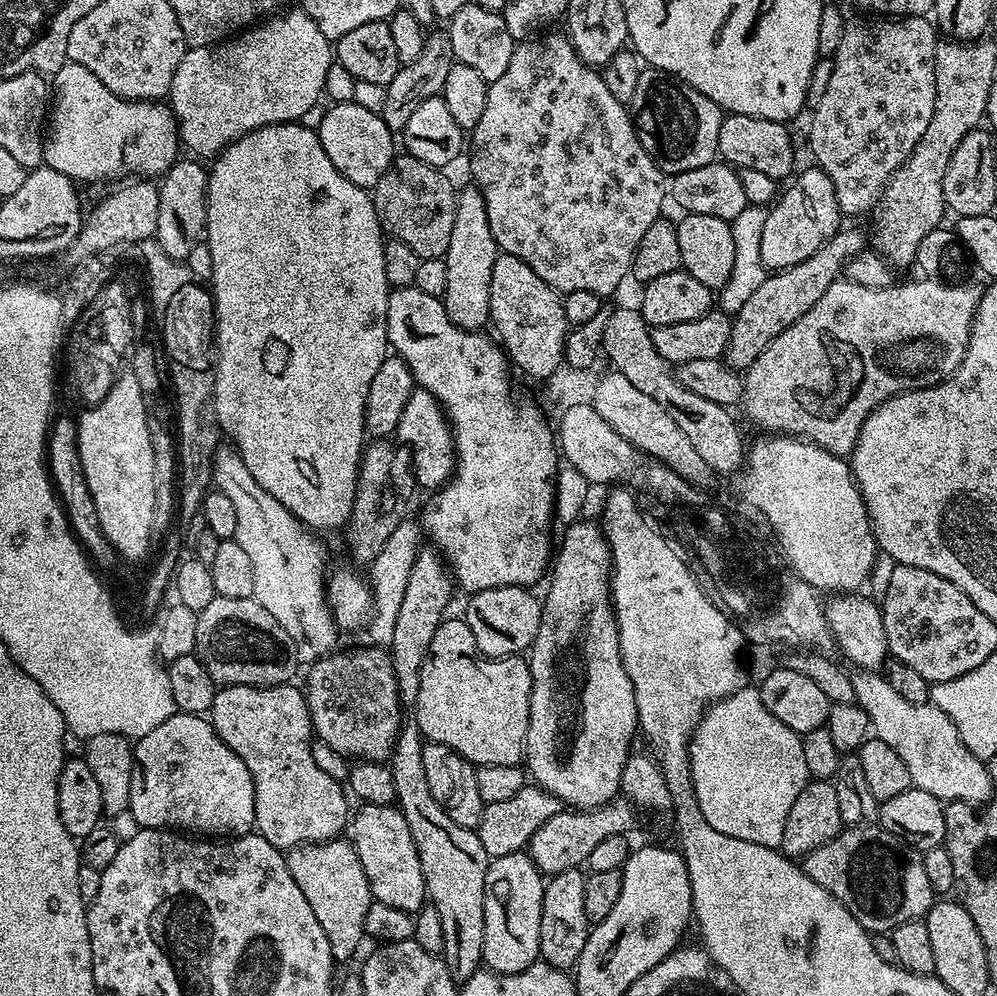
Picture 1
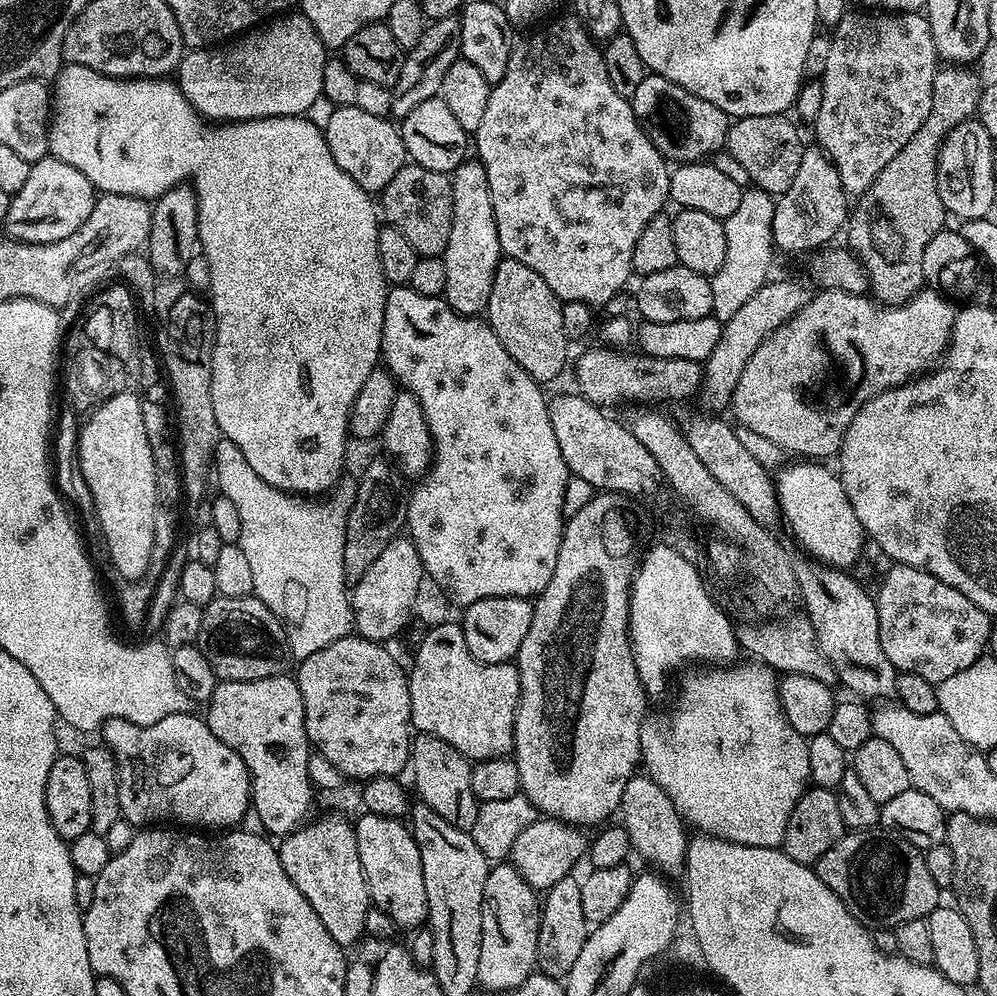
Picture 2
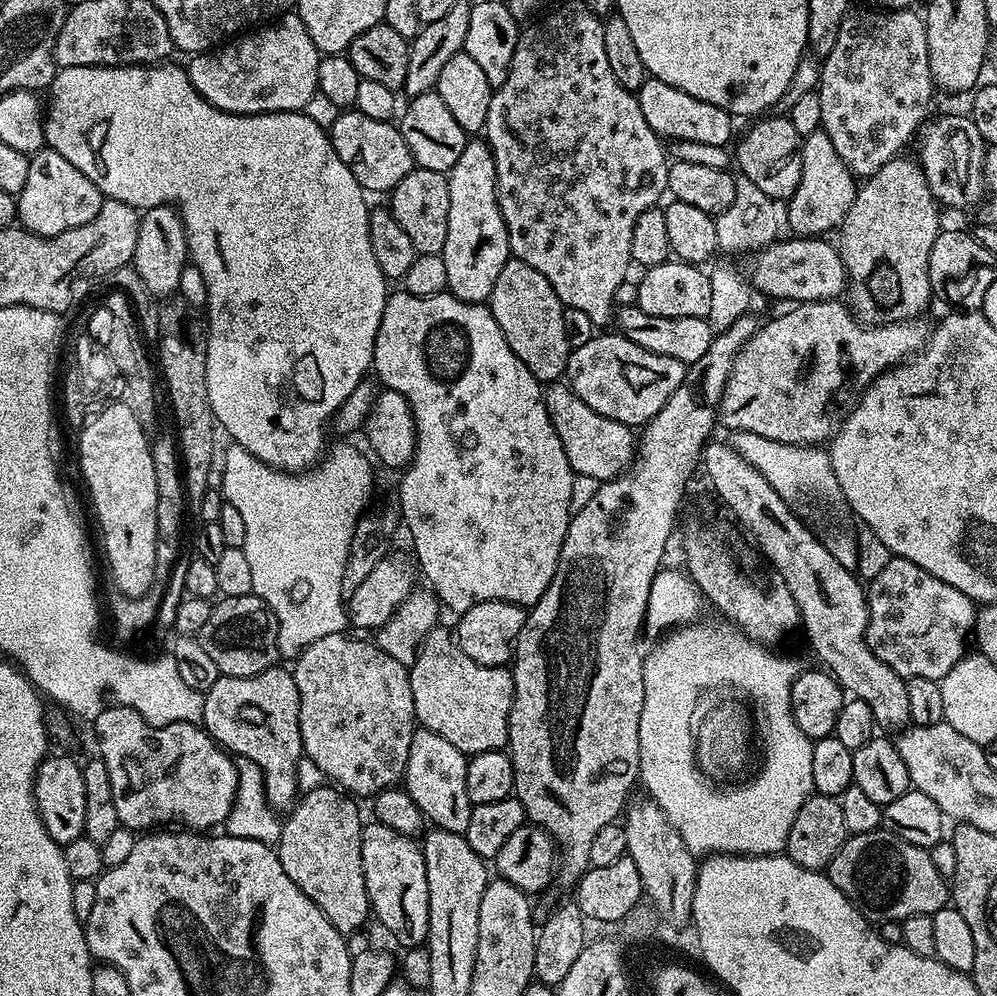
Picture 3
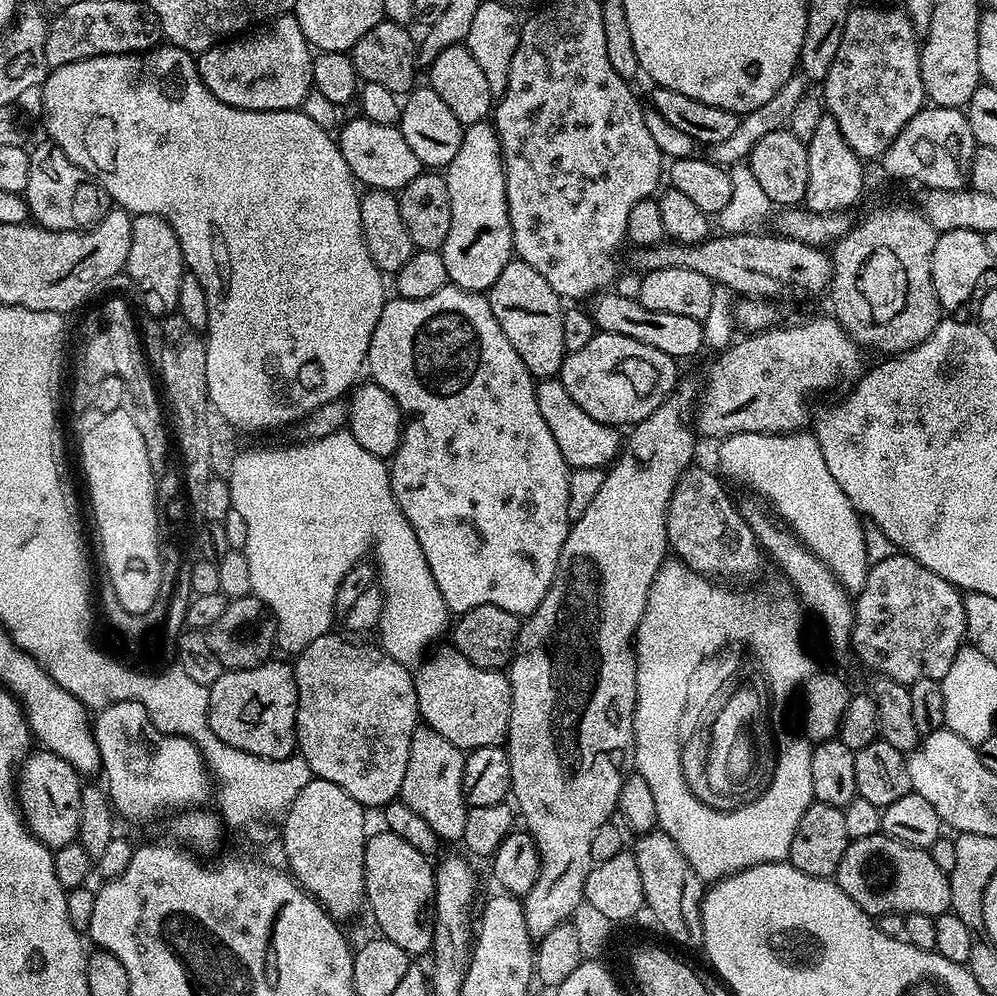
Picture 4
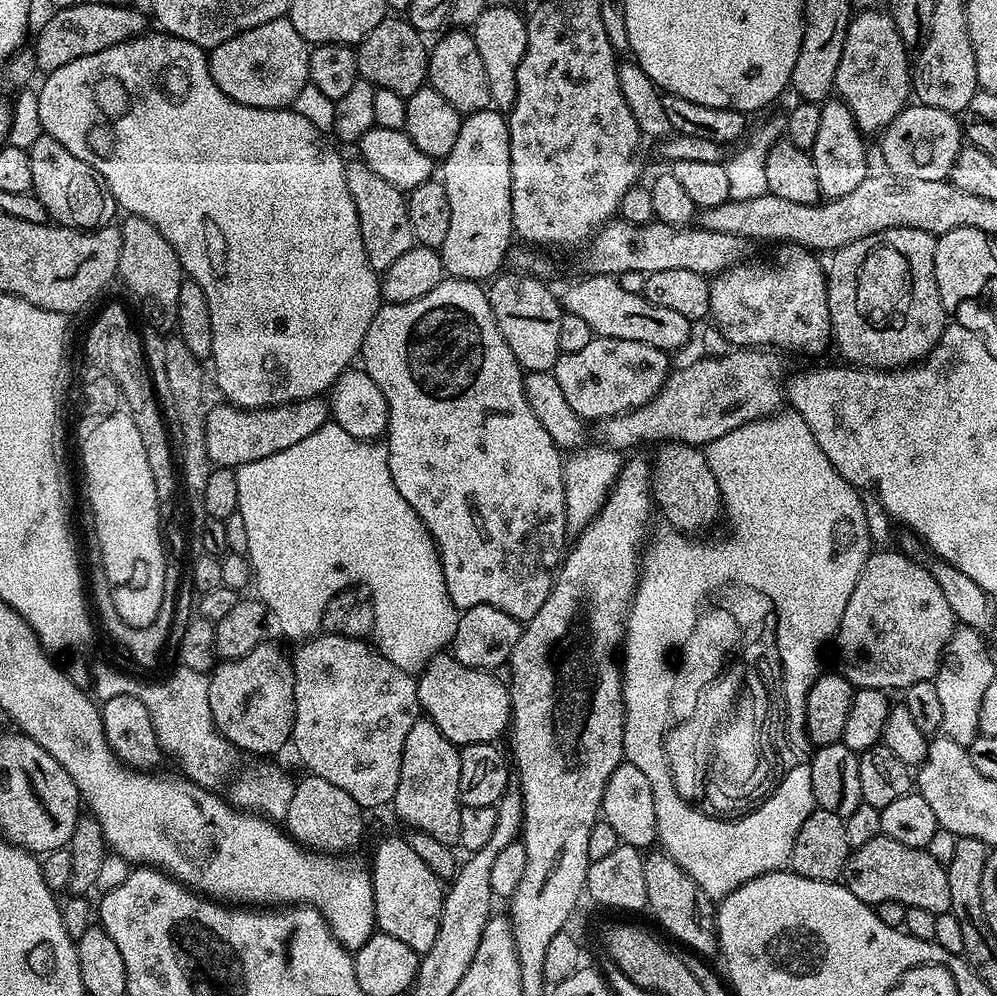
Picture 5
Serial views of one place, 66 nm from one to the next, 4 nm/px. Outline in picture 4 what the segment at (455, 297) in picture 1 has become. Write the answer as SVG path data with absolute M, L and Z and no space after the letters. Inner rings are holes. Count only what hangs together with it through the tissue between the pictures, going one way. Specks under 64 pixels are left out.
M491 123L469 124L465 127L462 146L458 146L454 162L448 164L446 179L450 190L450 234L446 234L446 242L439 251L446 262L446 274L455 287L467 292L487 293L494 286L498 274L502 274L502 270L514 259L504 159L500 153L500 139Z

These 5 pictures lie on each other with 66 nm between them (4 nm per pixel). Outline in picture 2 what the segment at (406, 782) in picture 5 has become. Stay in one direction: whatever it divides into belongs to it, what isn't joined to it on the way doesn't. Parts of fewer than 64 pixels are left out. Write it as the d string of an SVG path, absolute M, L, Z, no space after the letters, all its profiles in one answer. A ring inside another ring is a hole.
M420 734L412 741L411 772L412 780L416 783L417 790L420 791L419 803L430 806L430 810L434 810L434 814L442 814L442 818L446 818L446 822L450 822L450 826L471 830L480 804L470 786L472 764L468 757L463 756L458 750L454 750L454 746L442 742L442 738Z

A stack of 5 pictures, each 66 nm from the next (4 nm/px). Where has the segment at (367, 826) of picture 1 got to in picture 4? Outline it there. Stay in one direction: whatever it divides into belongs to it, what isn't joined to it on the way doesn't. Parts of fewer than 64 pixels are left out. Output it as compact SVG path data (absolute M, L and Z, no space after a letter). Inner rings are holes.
M379 830L367 837L364 842L364 894L367 907L372 907L372 916L380 927L379 935L400 946L409 957L420 958L432 950L432 917L434 915L434 897L436 894L436 873L434 864L423 856L410 842L398 838L398 834Z

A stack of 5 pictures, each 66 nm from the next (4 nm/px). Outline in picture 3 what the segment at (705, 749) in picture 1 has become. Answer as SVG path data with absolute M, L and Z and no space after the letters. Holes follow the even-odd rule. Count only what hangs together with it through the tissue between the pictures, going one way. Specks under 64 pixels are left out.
M705 619L703 622L693 623L691 626L680 626L675 630L669 631L665 640L660 640L656 644L656 649L652 653L644 656L644 701L642 702L642 718L638 722L638 742L640 743L640 775L639 783L644 784L644 788L649 797L656 802L661 808L663 814L669 819L670 824L681 834L681 838L689 850L696 856L709 855L734 855L734 856L774 856L785 851L787 835L790 834L790 828L794 824L794 818L797 817L799 810L802 809L803 803L814 792L812 783L814 782L814 766L812 765L812 745L813 740L806 738L802 730L794 722L794 714L790 706L790 694L792 693L792 683L795 682L798 675L798 667L792 660L787 660L784 656L779 656L776 650L769 650L765 645L756 643L751 640L746 633L742 632L735 624L725 622L723 619L718 620ZM717 686L732 688L735 701L734 704L752 704L752 708L758 708L758 718L756 718L756 732L748 732L748 738L744 742L744 766L747 771L752 773L741 774L736 780L733 780L724 789L713 787L709 784L702 772L697 766L695 754L695 738L691 734L691 715L694 714L698 707L700 692L701 696L707 693L709 689Z

